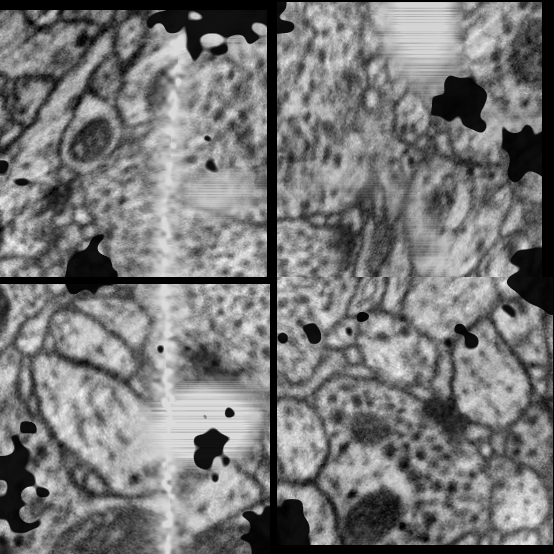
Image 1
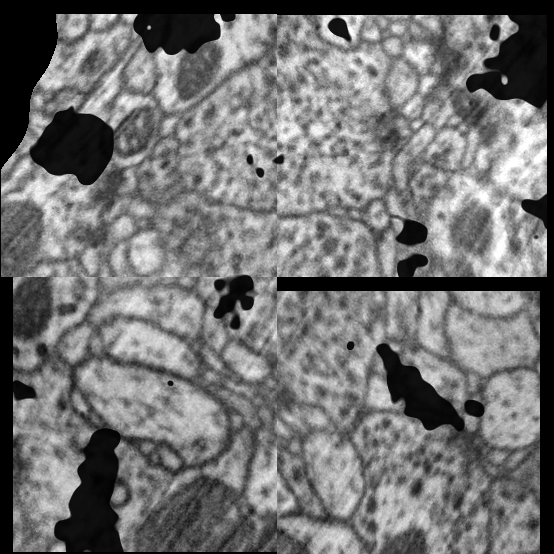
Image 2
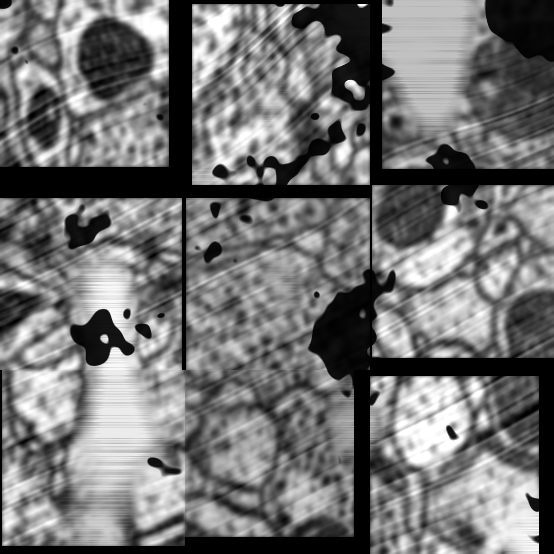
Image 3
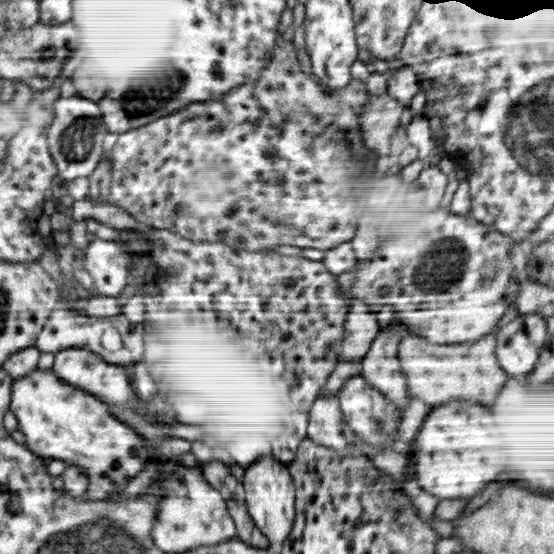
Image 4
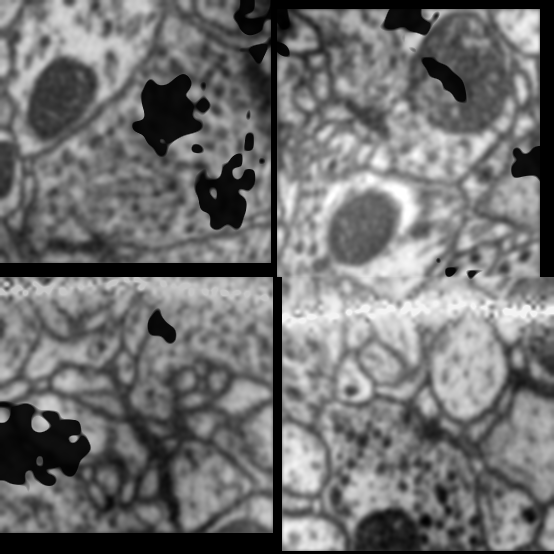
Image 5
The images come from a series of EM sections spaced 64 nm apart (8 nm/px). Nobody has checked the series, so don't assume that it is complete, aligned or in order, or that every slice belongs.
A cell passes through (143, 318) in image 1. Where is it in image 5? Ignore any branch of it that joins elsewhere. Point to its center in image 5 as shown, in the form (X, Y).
(99, 349)

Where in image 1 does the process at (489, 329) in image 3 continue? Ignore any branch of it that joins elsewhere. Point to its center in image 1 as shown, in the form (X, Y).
(446, 305)

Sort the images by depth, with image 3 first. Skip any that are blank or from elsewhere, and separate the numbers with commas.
3, 5, 4, 2, 1

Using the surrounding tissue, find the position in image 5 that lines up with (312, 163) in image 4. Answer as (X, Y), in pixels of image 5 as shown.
(236, 118)

